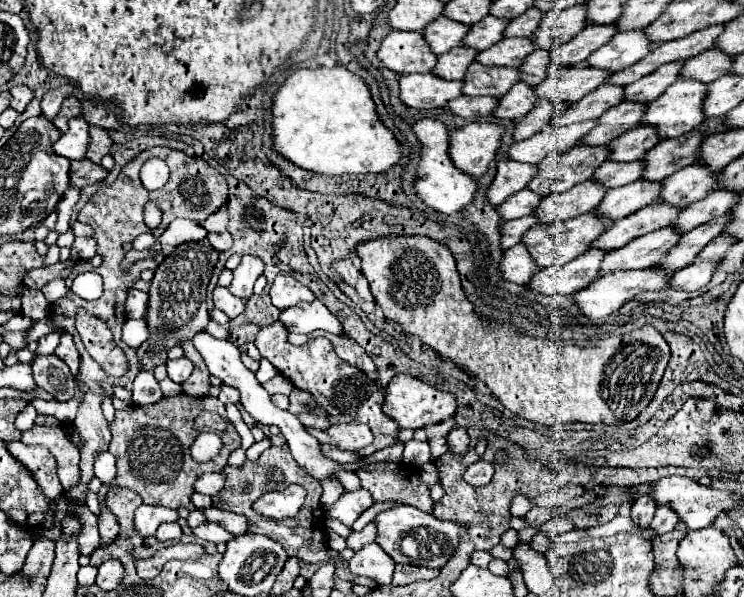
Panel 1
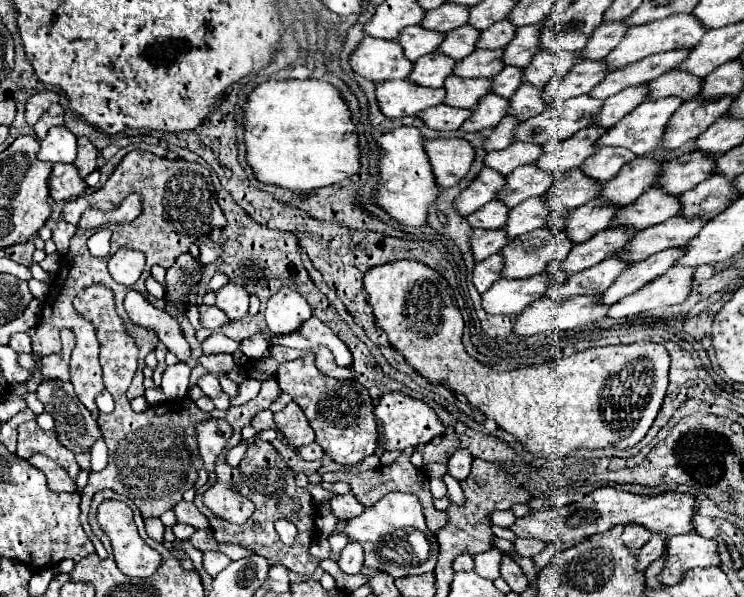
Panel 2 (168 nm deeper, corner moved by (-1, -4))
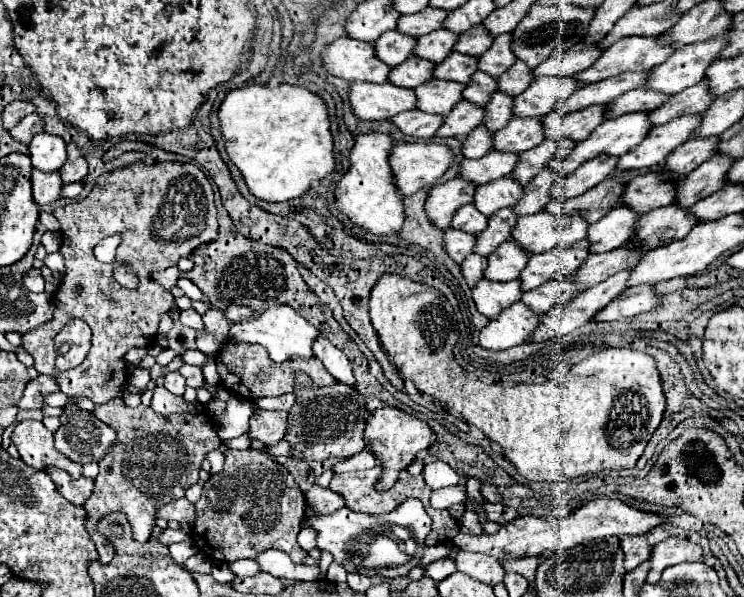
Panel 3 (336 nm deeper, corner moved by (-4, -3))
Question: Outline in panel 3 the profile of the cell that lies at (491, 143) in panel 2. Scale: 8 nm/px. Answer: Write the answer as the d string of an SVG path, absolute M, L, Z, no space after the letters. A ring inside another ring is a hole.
M484 125L476 127L476 129L464 139L464 147L462 147L464 157L480 159L484 153L492 151L492 137L494 137L494 133L486 131Z

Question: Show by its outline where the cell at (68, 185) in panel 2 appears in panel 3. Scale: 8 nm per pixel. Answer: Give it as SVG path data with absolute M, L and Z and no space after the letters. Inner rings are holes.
M34 169L32 173L32 193L34 193L34 201L38 205L48 205L60 199L64 189L64 183L58 175L58 171L38 171Z

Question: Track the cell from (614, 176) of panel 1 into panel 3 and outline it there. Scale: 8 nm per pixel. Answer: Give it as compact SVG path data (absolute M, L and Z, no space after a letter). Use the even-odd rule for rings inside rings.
M540 171L526 187L524 187L524 197L520 203L514 207L518 215L532 215L544 211L546 203L550 203L554 197L550 195L550 187L554 187L554 181L558 181L556 171Z

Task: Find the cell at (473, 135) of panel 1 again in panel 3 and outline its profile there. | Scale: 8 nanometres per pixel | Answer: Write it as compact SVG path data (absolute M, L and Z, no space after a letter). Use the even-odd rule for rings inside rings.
M398 143L390 155L396 185L402 195L430 189L452 167L454 153L442 143Z

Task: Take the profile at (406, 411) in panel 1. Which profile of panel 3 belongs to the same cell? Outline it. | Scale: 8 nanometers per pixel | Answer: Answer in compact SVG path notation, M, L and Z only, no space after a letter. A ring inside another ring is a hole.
M380 407L376 409L370 417L368 417L368 425L366 425L366 431L364 431L364 441L370 449L372 455L376 455L376 459L380 461L380 465L384 467L384 473L382 473L382 479L378 483L378 491L386 491L390 489L396 479L398 479L398 473L402 469L406 469L414 459L416 459L416 453L420 453L422 449L428 449L430 445L436 443L436 433L432 431L432 427L428 427L424 421L420 421L418 417L414 417L412 413L406 413L402 409L396 409L396 407Z

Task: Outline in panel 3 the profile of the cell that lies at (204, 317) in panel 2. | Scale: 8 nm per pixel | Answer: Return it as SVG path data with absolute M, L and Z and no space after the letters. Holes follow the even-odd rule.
M194 309L182 311L182 313L180 313L180 321L182 321L186 327L192 327L192 329L196 329L198 333L202 333L204 323L202 323L202 315L200 315L198 311L194 311Z

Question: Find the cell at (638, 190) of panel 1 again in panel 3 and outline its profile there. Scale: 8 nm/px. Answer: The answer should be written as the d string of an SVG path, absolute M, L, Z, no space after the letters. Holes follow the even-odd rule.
M544 211L520 217L516 229L512 231L512 239L530 253L544 253L552 247L586 239L588 227L590 223L586 223L586 219L578 219L578 215L558 217Z

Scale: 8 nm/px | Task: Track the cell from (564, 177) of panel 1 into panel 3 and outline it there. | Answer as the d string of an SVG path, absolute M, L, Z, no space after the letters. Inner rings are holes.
M512 175L502 177L498 181L490 181L486 185L480 185L474 195L474 205L484 215L494 215L494 211L512 207L522 199L522 183L518 183Z

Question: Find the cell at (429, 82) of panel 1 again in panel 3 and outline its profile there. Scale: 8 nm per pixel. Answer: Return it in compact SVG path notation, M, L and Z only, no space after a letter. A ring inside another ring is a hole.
M352 83L350 87L352 111L360 119L392 119L402 111L416 107L414 89L396 87L394 83Z

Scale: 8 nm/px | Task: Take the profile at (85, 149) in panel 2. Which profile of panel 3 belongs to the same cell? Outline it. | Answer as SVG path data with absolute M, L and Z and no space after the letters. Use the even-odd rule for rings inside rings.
M74 143L68 145L68 161L62 165L60 173L62 173L62 181L64 181L64 183L82 181L82 179L88 175L88 161L86 161L86 157L80 153L78 145L74 145Z

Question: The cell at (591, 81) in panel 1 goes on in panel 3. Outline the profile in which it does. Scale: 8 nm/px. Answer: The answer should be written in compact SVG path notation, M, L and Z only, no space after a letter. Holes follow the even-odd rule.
M500 91L500 93L492 95L490 103L486 105L486 111L488 111L488 115L484 119L484 125L490 131L498 131L498 129L506 127L508 119L514 117L514 97L502 95L502 91Z

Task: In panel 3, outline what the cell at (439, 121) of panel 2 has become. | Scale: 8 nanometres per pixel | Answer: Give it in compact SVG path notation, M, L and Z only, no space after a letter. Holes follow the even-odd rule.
M418 109L398 113L390 121L396 127L400 127L406 135L424 137L424 139L434 137L438 127L442 127L442 117L440 115L430 115L430 113L424 113L424 111L418 111Z

